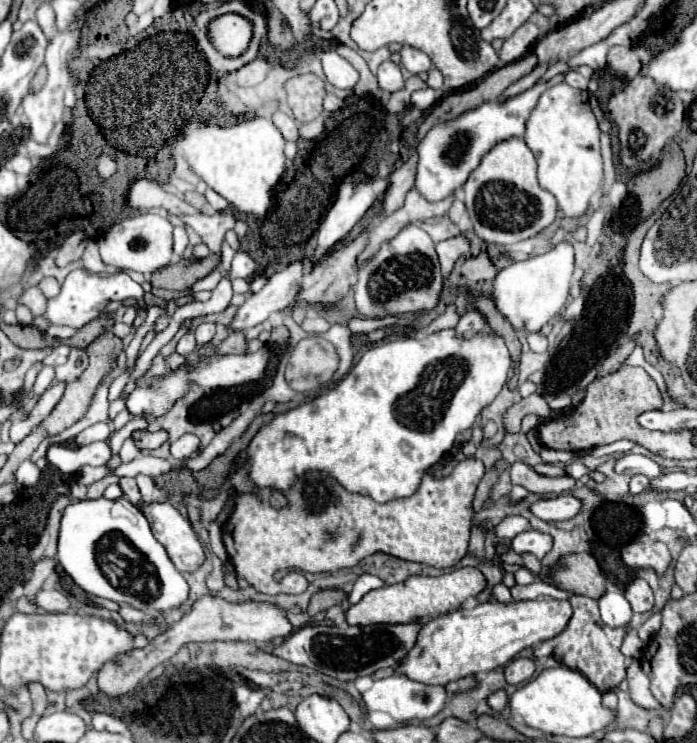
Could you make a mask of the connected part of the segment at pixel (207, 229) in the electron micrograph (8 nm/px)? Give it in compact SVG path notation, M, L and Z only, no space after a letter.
M216 212L214 216L194 216L194 220L190 220L190 216L182 216L182 220L186 224L192 224L192 228L202 236L204 244L208 248L212 248L210 252L220 254L220 244L224 240L226 230L234 228L236 218L228 212Z

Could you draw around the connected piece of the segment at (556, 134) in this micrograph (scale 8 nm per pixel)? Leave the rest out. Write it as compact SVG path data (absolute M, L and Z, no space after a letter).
M566 82L546 88L540 94L538 104L534 106L534 110L530 112L530 116L526 120L524 140L538 162L538 184L558 200L560 210L570 218L582 218L590 206L590 198L600 190L602 156L600 156L598 136L600 136L600 128L598 128L596 116L592 114L590 106L588 106L588 92L572 88Z

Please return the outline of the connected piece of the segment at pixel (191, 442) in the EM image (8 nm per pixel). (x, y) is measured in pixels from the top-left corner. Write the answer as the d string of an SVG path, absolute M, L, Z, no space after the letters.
M188 433L184 434L182 438L178 438L176 442L172 442L170 452L172 452L172 458L174 460L184 460L184 458L190 458L198 448L200 448L198 436Z

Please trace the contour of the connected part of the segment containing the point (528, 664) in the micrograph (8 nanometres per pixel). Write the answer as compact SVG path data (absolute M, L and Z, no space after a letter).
M514 658L512 662L506 664L504 674L508 684L522 684L532 678L534 670L536 670L536 664L532 658Z

